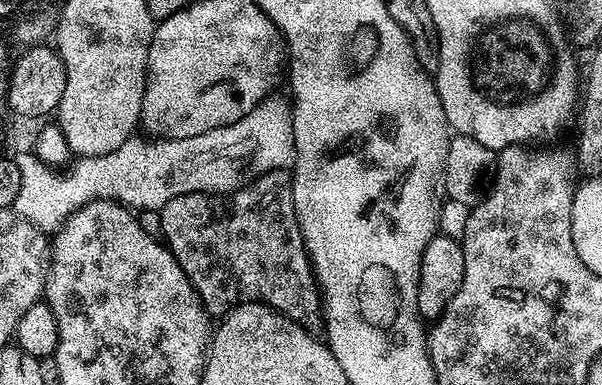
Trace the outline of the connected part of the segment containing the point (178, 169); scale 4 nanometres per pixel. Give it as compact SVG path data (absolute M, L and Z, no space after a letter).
M269 95L264 100L244 113L229 125L214 127L214 131L206 131L202 135L194 135L186 139L170 141L167 139L147 139L143 141L140 135L129 137L118 151L110 151L110 155L101 157L81 157L73 160L73 165L67 170L72 176L72 205L60 209L60 218L67 221L69 215L81 209L91 201L119 201L133 210L163 209L170 199L187 193L211 193L213 195L232 195L255 182L257 177L275 169L284 169L293 164L296 156L294 143L294 123L292 122L292 107L287 96Z

